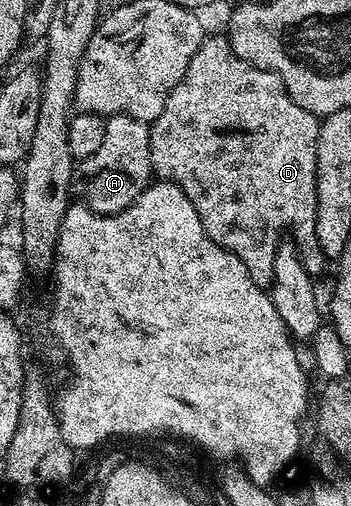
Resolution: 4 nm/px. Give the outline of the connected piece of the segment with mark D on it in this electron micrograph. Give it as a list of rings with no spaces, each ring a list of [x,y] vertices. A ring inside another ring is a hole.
[[[224,34],[207,37],[201,45],[195,57],[187,65],[187,73],[183,73],[183,81],[171,89],[167,97],[167,105],[163,105],[163,113],[159,118],[153,120],[149,136],[151,137],[151,165],[153,174],[158,180],[174,183],[195,205],[195,213],[199,213],[199,221],[203,221],[203,229],[215,245],[235,253],[243,265],[247,265],[247,273],[251,273],[251,281],[263,289],[268,288],[273,282],[273,262],[277,252],[277,244],[282,242],[281,231],[290,227],[293,230],[292,242],[297,248],[307,273],[314,277],[320,277],[325,271],[327,260],[323,249],[319,245],[319,237],[315,233],[317,210],[319,209],[319,197],[317,196],[317,146],[319,145],[319,133],[321,132],[322,120],[312,115],[307,109],[295,105],[295,101],[287,93],[283,81],[274,71],[260,71],[258,67],[252,67],[247,61],[243,61],[233,51],[233,46]]]

